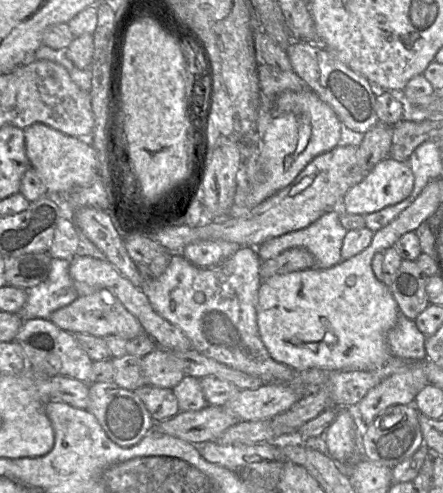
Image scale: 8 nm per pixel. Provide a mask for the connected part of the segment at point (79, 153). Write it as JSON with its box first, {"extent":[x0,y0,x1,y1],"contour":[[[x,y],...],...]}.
{"extent":[24,123,98,194],"contour":[[[35,123],[24,129],[26,155],[43,184],[47,188],[47,194],[66,194],[74,187],[88,187],[98,175],[98,157],[95,149],[88,139],[78,139],[68,136],[45,124]]]}

